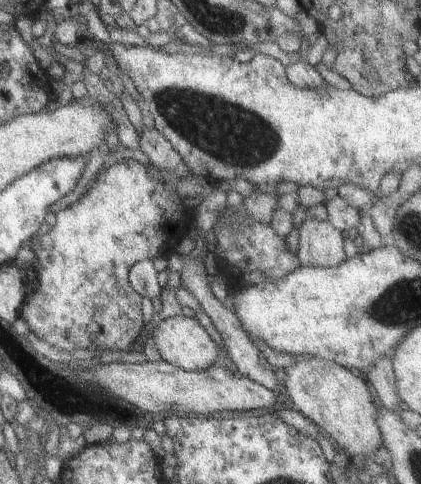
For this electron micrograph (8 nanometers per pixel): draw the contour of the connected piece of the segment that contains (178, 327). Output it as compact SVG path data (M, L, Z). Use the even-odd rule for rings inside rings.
M170 316L155 327L153 333L155 349L159 351L162 361L184 371L205 370L216 361L217 345L207 331L198 323L197 319L179 316Z

